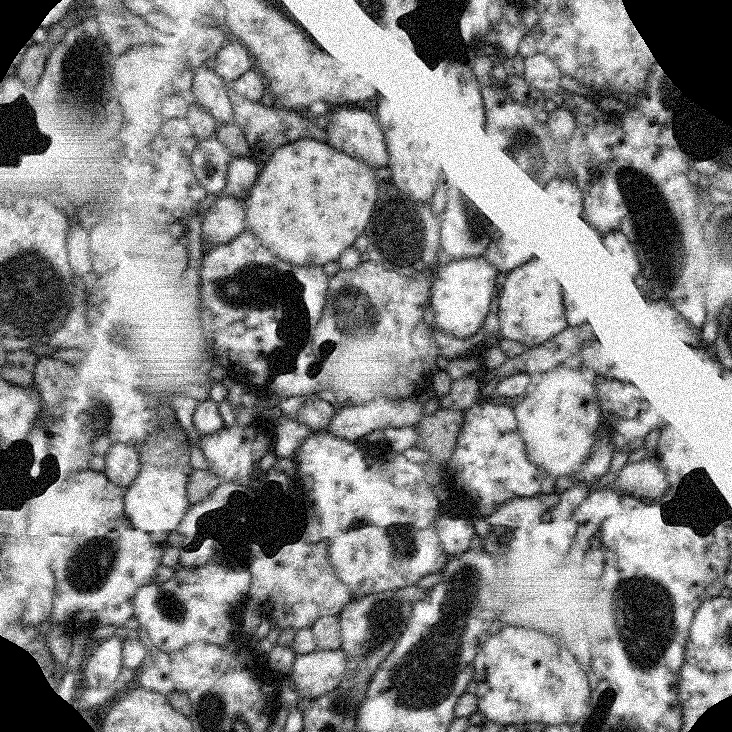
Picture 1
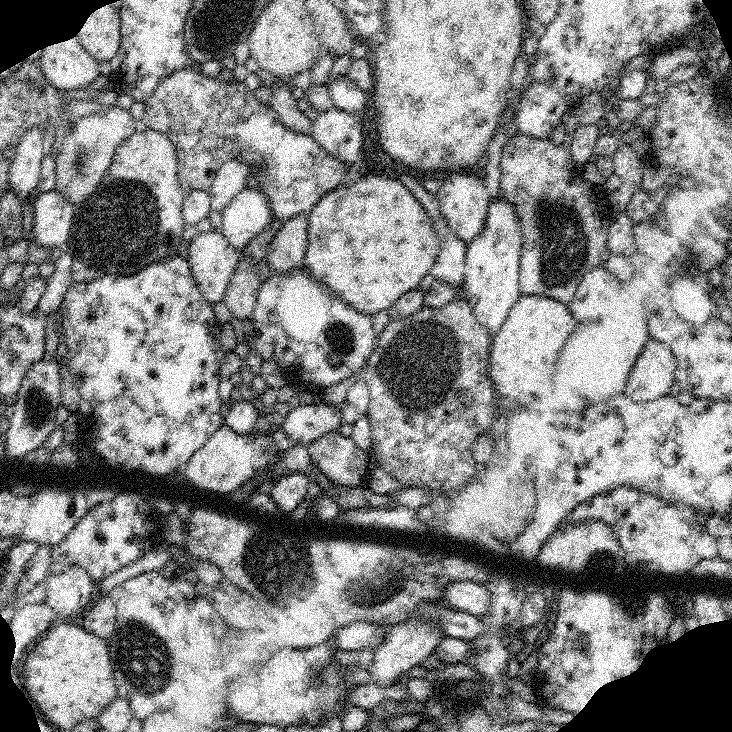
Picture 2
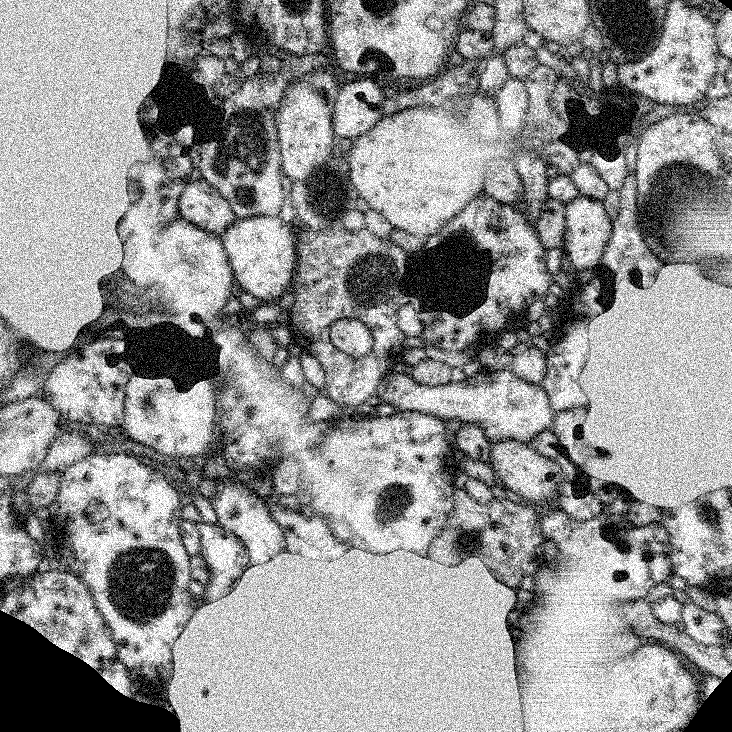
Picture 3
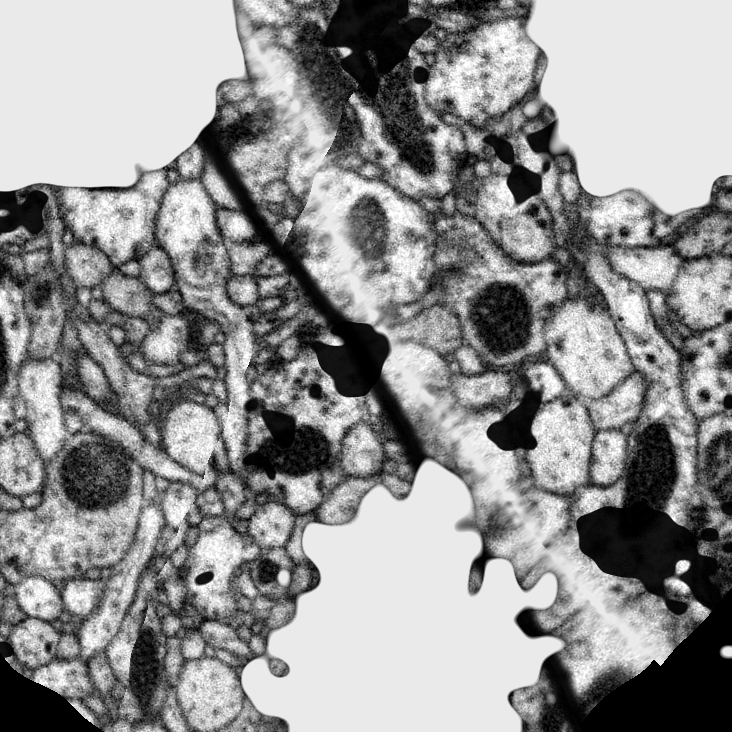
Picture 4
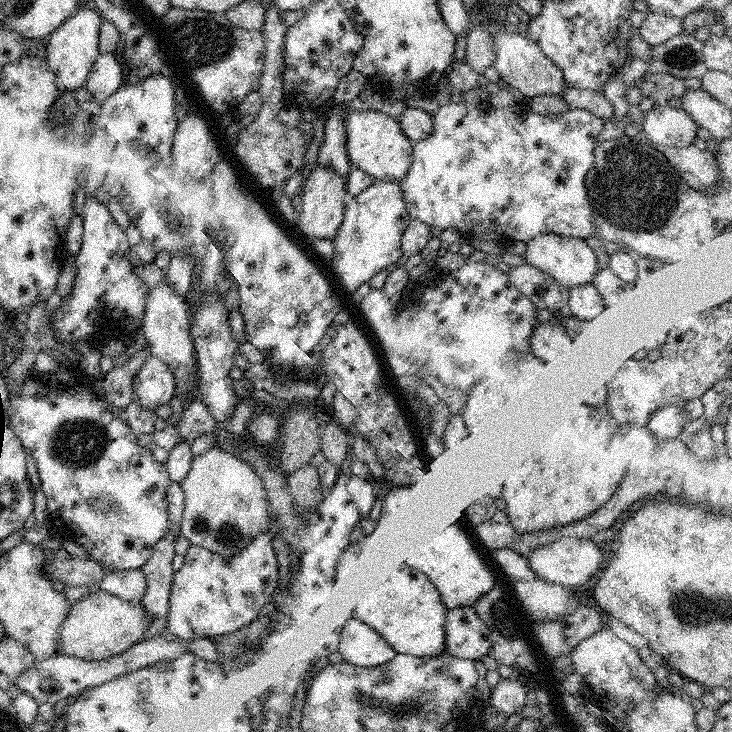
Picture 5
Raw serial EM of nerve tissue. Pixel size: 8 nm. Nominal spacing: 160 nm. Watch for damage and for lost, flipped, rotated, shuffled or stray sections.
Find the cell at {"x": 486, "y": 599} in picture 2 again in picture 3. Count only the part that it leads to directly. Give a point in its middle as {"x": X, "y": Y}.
{"x": 227, "y": 558}

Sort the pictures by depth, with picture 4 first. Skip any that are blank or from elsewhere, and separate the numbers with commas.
4, 1, 3, 5, 2

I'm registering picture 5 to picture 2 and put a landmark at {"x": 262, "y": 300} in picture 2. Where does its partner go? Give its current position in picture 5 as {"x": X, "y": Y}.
{"x": 512, "y": 295}

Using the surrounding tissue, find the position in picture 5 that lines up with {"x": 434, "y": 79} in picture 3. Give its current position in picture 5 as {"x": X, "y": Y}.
{"x": 642, "y": 505}

